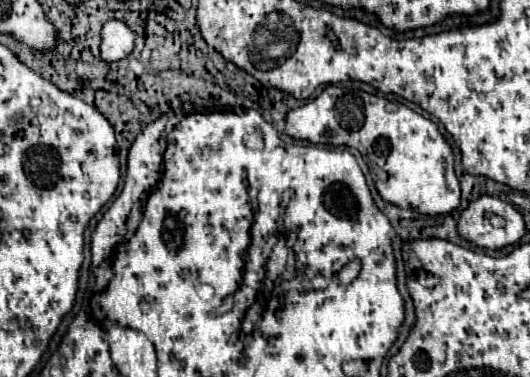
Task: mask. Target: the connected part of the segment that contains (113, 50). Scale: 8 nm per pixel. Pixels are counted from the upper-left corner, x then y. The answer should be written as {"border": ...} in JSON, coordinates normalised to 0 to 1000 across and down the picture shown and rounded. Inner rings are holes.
{"border":[[[209,50],[191,80],[189,146],[194,164],[232,159],[251,133],[255,90],[232,64],[230,53]]]}

